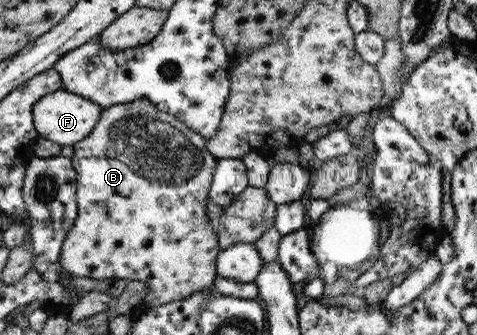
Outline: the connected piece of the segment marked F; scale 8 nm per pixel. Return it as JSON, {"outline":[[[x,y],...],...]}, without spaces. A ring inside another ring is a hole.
{"outline":[[[62,88],[42,96],[32,108],[32,117],[34,117],[35,129],[40,136],[61,147],[74,146],[92,134],[97,123],[101,120],[103,110],[102,105]]]}

